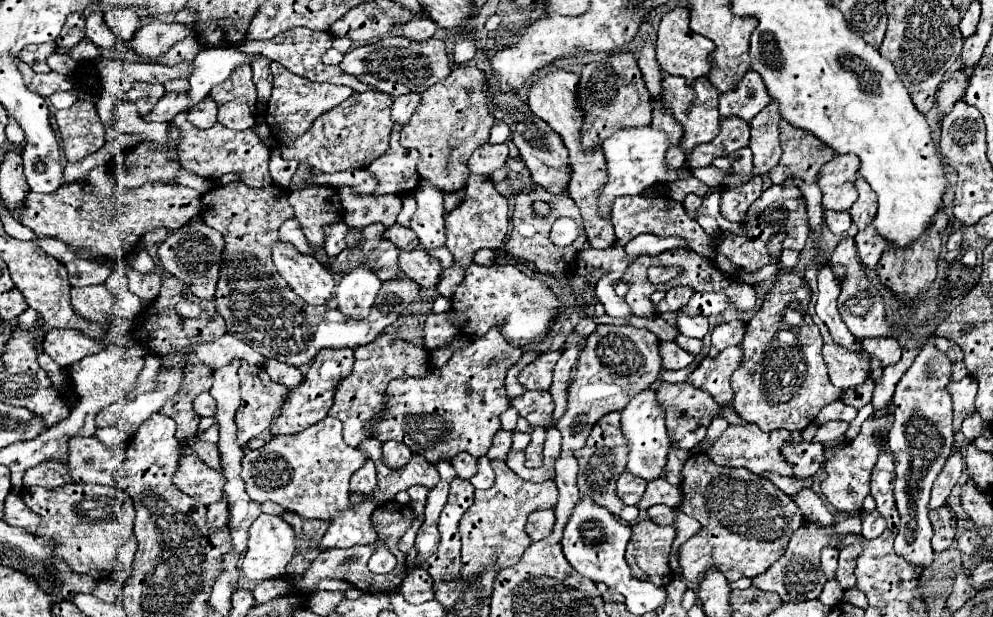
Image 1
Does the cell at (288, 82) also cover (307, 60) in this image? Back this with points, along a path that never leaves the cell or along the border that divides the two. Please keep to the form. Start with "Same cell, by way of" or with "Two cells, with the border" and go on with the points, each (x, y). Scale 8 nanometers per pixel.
Two cells, with the border (271, 61), (282, 64), (287, 70), (290, 70), (297, 76), (302, 76), (318, 83), (348, 86), (354, 91)

